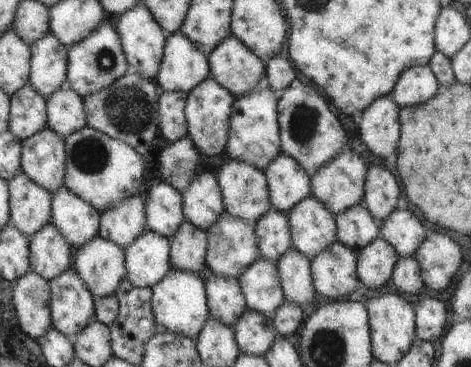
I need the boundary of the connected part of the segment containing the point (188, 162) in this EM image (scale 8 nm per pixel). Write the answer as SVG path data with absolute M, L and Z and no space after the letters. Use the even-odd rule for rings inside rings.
M186 136L166 145L158 154L158 174L162 183L169 184L182 194L198 174L198 155L192 141Z

